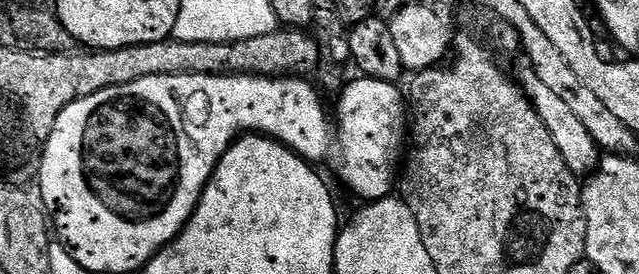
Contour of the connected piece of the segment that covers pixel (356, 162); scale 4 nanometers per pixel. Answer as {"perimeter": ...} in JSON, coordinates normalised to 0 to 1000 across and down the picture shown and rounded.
{"perimeter":[[[568,277],[559,288],[534,336],[526,387],[526,518],[532,529],[526,606],[534,657],[570,723],[563,730],[604,723],[615,704],[613,675],[621,675],[623,609],[635,547],[635,464],[642,445],[635,358],[626,347],[628,318],[618,299]]]}

